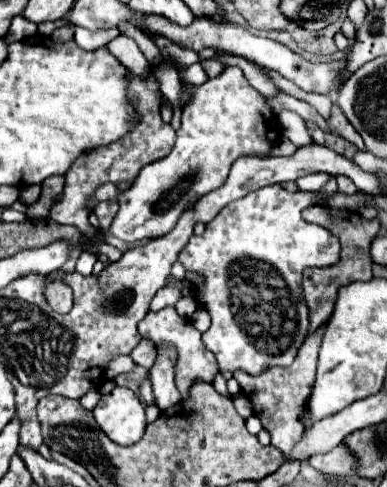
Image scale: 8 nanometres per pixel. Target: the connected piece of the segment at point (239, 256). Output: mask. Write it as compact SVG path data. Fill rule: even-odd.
M280 185L262 187L262 189L258 189L258 191L248 193L246 197L242 197L242 199L238 199L238 201L228 203L228 205L214 217L214 221L210 221L210 223L206 225L204 235L202 235L202 237L192 237L190 243L188 243L188 247L184 247L184 251L180 253L180 263L182 263L188 271L198 271L198 273L202 273L202 275L206 277L204 285L202 285L202 287L196 287L196 299L198 299L198 303L200 303L200 305L210 313L210 317L212 317L212 325L210 325L210 329L202 335L202 341L206 343L206 349L210 349L210 351L216 355L218 367L220 367L222 371L232 371L232 373L234 373L234 371L242 369L242 371L246 371L246 373L262 373L262 371L266 371L266 369L270 369L270 367L288 367L288 365L292 365L292 361L296 359L296 351L302 347L304 339L308 337L308 305L304 303L304 295L302 295L302 291L300 291L302 271L304 271L306 267L334 265L334 263L340 259L340 241L338 241L328 229L324 229L324 227L320 227L320 225L310 225L310 223L306 223L304 219L300 219L300 211L302 211L304 207L314 205L314 201L316 201L316 197L312 197L312 193L308 195L308 191L306 191L306 193L302 193L302 191L288 193L288 191L284 191Z

